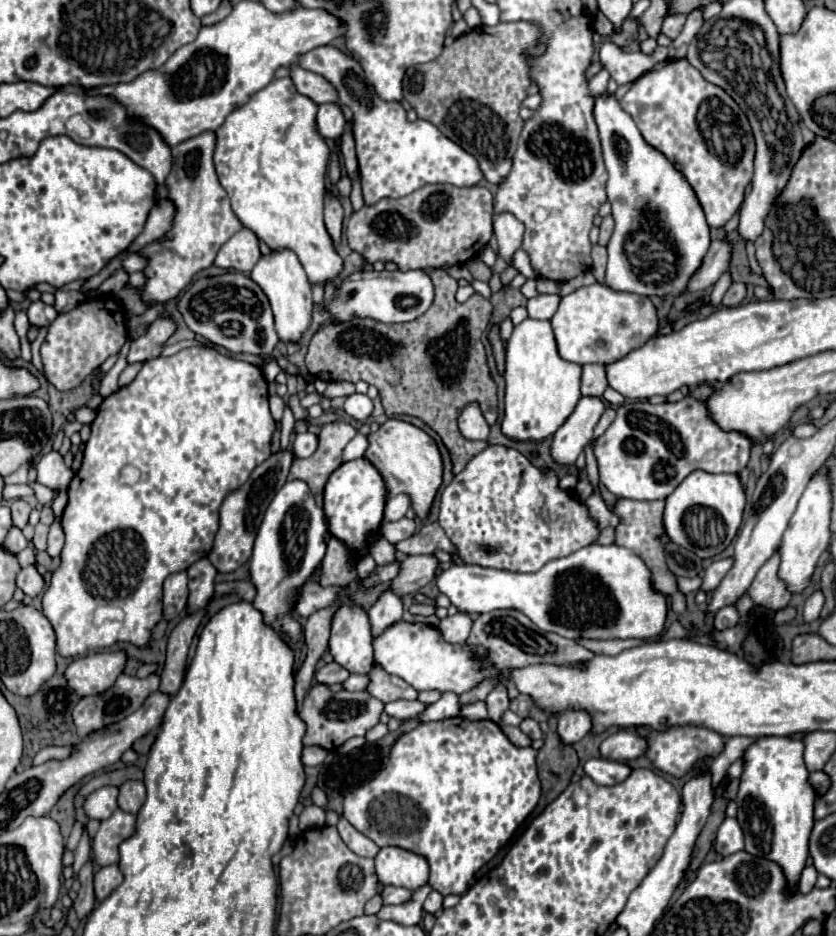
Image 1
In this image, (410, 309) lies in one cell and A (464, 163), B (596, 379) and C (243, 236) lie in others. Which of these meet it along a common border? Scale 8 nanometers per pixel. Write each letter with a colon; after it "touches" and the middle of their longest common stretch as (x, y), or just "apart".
A: apart
B: apart
C: apart

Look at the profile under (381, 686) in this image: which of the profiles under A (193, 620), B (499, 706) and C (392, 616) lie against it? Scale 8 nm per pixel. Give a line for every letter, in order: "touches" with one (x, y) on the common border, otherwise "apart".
A: apart
B: apart
C: apart

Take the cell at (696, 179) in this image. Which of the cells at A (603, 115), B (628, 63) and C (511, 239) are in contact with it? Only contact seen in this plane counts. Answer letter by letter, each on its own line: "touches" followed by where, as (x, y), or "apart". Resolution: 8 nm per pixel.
A: touches (669, 160)
B: touches (648, 71)
C: apart

